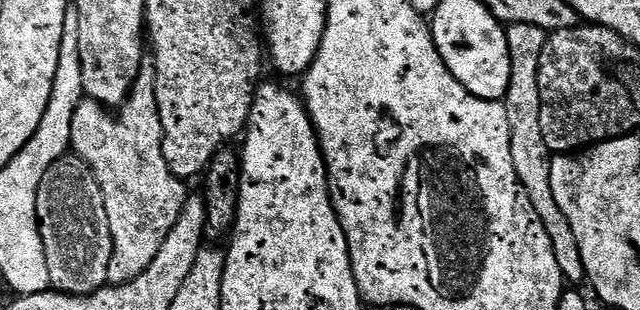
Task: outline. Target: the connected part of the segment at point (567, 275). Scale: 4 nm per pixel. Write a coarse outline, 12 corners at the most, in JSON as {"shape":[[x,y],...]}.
{"shape":[[510,25],[510,151],[564,279],[586,279],[541,129],[547,32]]}

